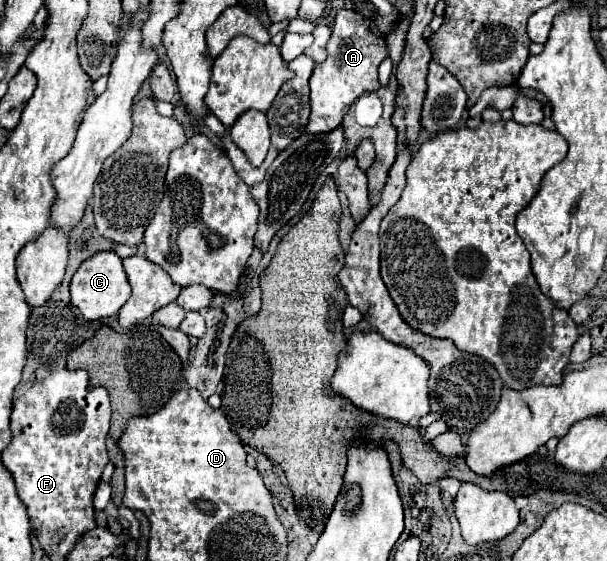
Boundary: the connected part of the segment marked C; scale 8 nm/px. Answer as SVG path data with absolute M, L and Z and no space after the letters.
M99 252L87 258L71 280L71 304L83 314L85 320L101 320L115 316L121 306L127 302L131 294L131 286L127 282L127 274L123 270L121 258L115 252Z

